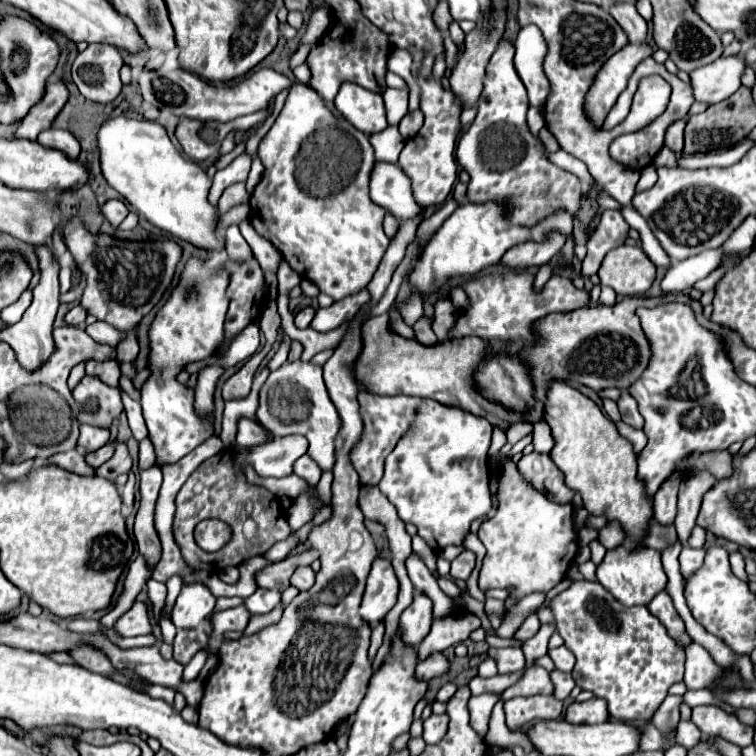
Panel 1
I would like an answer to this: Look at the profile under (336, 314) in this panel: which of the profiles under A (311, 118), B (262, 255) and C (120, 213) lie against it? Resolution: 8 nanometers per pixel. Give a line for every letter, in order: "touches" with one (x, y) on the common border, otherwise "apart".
A: touches (351, 294)
B: apart
C: apart

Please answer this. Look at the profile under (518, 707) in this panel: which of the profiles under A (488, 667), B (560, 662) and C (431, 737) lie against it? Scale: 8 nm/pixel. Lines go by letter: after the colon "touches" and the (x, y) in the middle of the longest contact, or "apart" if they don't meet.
A: apart
B: apart
C: apart

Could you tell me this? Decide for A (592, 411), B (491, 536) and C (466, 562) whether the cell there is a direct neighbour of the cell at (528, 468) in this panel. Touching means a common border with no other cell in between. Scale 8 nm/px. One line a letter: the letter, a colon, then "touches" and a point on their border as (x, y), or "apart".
A: touches (562, 473)
B: touches (537, 490)
C: apart

